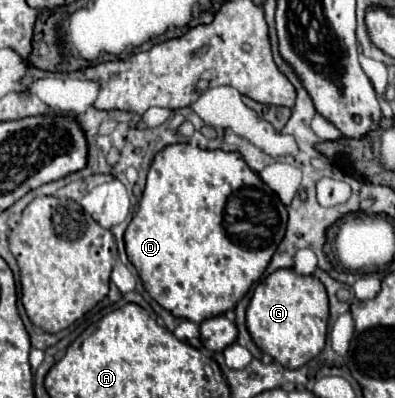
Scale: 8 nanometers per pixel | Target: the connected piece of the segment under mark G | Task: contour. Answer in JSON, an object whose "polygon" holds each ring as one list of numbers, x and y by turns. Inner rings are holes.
{"polygon":[[292,268,276,270,256,284,246,310,246,326,256,346,286,368,300,368,316,358,326,344,328,294,316,276,296,274]]}

